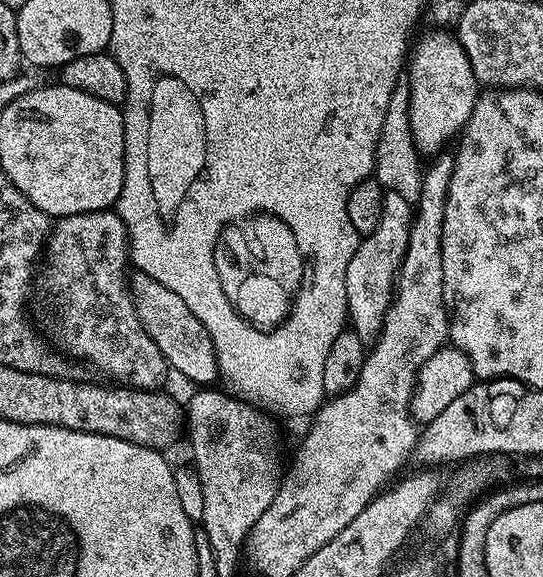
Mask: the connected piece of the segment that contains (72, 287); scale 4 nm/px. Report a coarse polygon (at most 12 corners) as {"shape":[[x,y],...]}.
{"shape":[[118,210],[50,228],[58,350],[131,389],[169,368],[129,290]]}

